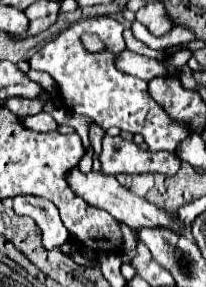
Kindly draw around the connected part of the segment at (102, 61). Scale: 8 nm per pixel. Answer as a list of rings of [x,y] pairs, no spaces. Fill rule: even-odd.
[[[112,17],[82,19],[64,29],[60,35],[56,35],[40,51],[36,51],[28,61],[30,67],[38,71],[48,71],[56,79],[64,105],[70,107],[74,113],[94,119],[94,123],[100,125],[102,129],[118,127],[122,131],[142,133],[152,151],[174,151],[176,145],[190,133],[186,125],[172,121],[164,113],[164,109],[148,95],[148,85],[144,80],[120,73],[120,69],[116,69],[114,49],[88,53],[82,45],[84,33],[98,35],[106,47],[126,47],[122,37],[122,25],[116,19]]]

